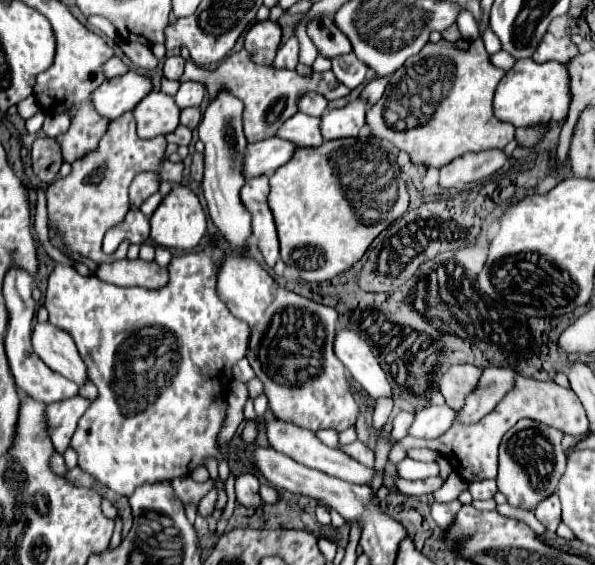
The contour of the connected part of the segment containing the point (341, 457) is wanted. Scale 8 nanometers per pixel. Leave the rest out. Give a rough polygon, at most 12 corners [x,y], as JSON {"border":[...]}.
{"border":[[263,414],[269,444],[307,468],[369,484],[373,470],[311,430]]}

